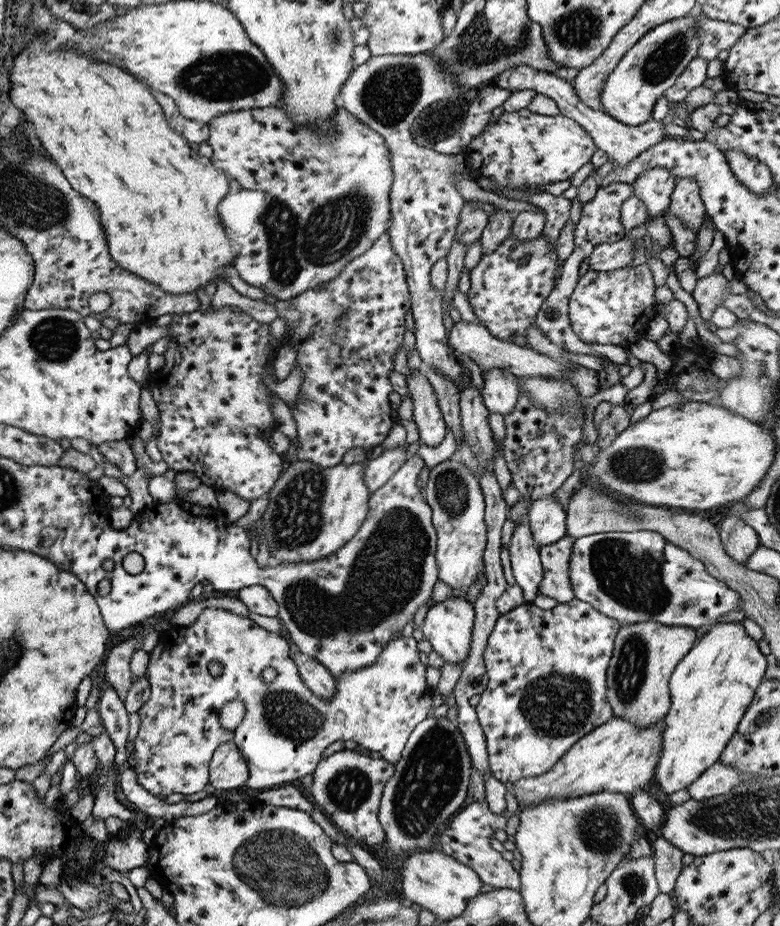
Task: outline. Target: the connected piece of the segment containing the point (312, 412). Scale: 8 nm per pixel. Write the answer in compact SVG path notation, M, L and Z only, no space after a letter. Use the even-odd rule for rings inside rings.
M384 232L381 234L375 242L372 242L372 245L367 250L363 251L363 254L352 258L351 262L343 266L340 273L335 275L335 278L328 280L316 288L306 290L286 301L275 301L273 306L278 312L278 317L285 320L286 329L284 341L295 346L297 351L293 364L294 368L290 375L290 378L301 387L297 404L293 410L290 409L296 426L295 438L298 439L296 447L297 460L304 461L307 459L316 465L327 468L341 463L342 456L351 449L357 447L367 449L371 446L379 445L385 436L387 436L389 428L398 422L397 412L391 409L389 401L387 401L389 393L395 390L395 386L390 384L387 379L387 373L393 370L393 353L395 352L398 354L397 350L401 347L403 332L406 330L403 325L403 316L405 316L405 312L410 309L410 294L408 286L406 285L404 268L401 259L391 250L388 233Z

